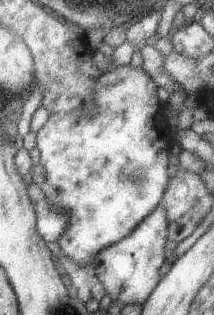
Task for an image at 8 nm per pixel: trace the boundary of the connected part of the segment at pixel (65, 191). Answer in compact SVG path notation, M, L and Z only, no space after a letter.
M132 65L118 66L114 70L106 72L98 79L96 83L97 99L95 100L99 112L93 116L85 114L82 109L76 109L74 112L56 112L48 121L48 124L39 132L39 150L41 151L41 164L47 172L47 181L42 185L47 192L50 202L61 206L66 212L71 215L71 225L67 233L61 238L59 244L69 257L72 257L80 264L94 264L95 258L104 249L123 241L129 237L134 231L152 214L155 210L165 202L168 189L171 185L172 173L170 173L170 157L172 157L172 147L175 146L176 131L173 129L170 121L170 113L166 107L166 103L160 101L158 95L157 82L152 78L152 75L143 68L132 67Z

